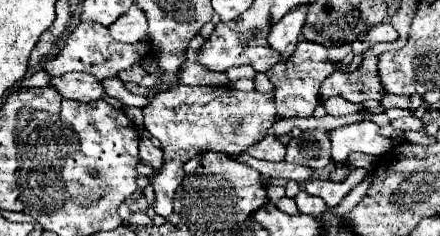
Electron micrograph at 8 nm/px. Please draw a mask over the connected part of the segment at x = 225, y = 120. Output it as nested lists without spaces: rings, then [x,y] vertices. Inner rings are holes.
[[[180,85],[174,91],[162,91],[158,99],[152,99],[144,107],[144,127],[158,141],[164,151],[164,165],[158,175],[152,175],[156,191],[154,209],[158,215],[168,217],[172,213],[172,199],[182,183],[182,165],[198,151],[218,151],[226,155],[238,155],[250,145],[258,143],[276,121],[274,95],[272,93],[242,93],[232,87],[188,87]]]

